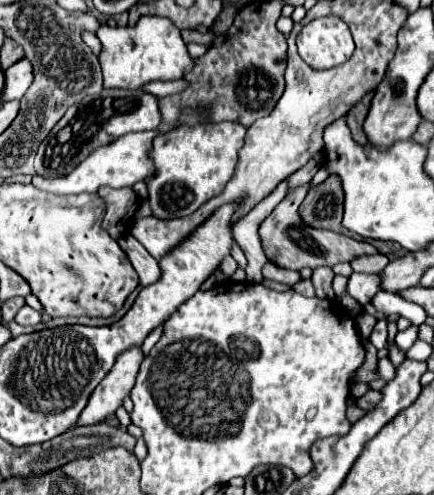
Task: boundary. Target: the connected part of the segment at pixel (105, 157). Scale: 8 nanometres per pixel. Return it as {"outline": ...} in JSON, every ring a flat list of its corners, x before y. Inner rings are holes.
{"outline":[[160,129,146,131,146,133,126,133,118,139,114,139,108,145,102,145,94,149,70,175,60,177,60,179,44,179,44,177,34,177,32,185,38,189,56,193,56,195,76,195,76,193,96,193,100,187,132,187,138,181,146,181,154,175,154,163,150,159,152,151,152,141,156,135,160,135]]}

